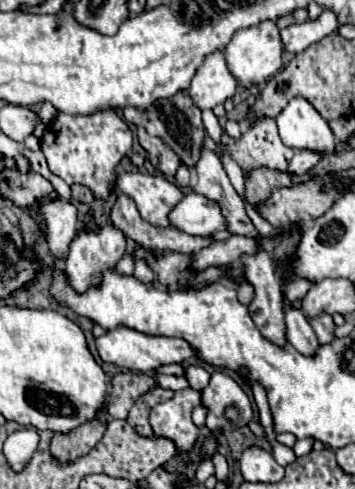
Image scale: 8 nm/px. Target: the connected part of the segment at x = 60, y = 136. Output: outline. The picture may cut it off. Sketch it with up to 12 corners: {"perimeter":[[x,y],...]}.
{"perimeter":[[116,111],[58,113],[40,143],[50,171],[96,199],[132,149]]}

